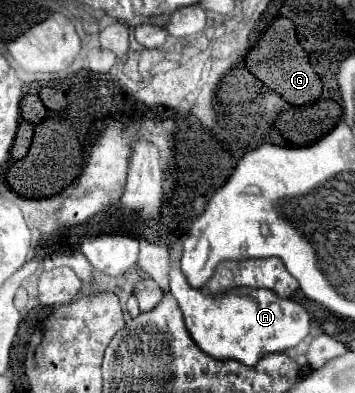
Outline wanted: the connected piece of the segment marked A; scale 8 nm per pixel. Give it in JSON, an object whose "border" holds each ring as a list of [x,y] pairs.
{"border":[[[180,265],[170,266],[170,292],[178,300],[186,328],[198,348],[218,360],[238,360],[254,366],[264,354],[294,348],[310,332],[308,312],[290,298],[280,298],[266,288],[232,288],[224,294],[204,294],[190,288]]]}

